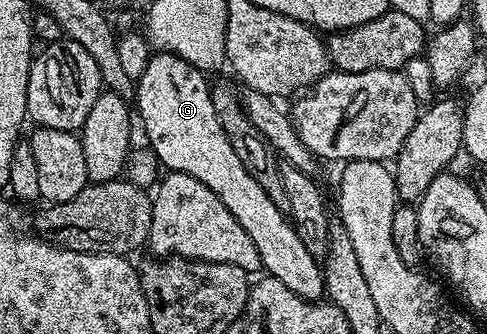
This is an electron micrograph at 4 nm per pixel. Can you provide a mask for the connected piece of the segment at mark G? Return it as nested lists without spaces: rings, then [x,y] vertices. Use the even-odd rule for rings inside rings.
[[[156,51],[136,83],[133,108],[138,123],[139,120],[143,123],[146,143],[160,165],[172,172],[197,178],[197,182],[209,186],[209,190],[225,202],[229,214],[237,218],[241,230],[253,238],[262,271],[289,286],[293,294],[306,300],[322,301],[325,289],[320,261],[309,254],[288,213],[273,206],[269,194],[265,194],[249,170],[241,166],[241,158],[237,158],[233,146],[229,146],[229,138],[225,138],[225,130],[221,130],[221,122],[213,110],[208,77],[180,56]]]

